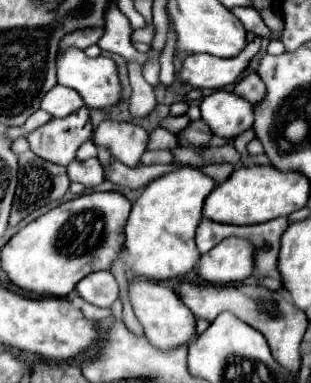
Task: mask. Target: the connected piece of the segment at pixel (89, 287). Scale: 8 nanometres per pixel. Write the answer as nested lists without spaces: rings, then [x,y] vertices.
[[[112,272],[88,274],[84,280],[78,282],[76,290],[86,302],[100,308],[110,308],[112,302],[118,298],[118,284]]]

